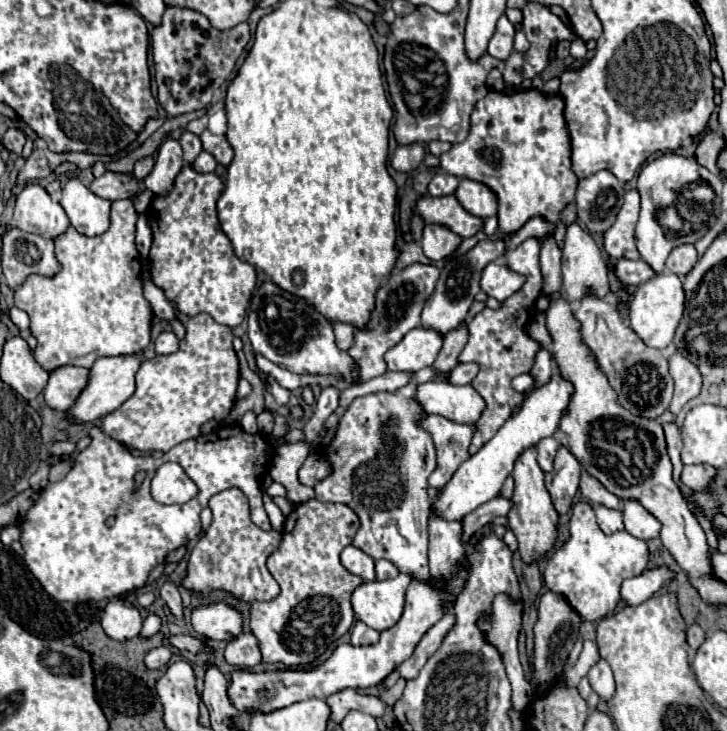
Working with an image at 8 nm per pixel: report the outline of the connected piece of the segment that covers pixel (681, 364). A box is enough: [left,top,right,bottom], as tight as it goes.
[670,353,702,413]

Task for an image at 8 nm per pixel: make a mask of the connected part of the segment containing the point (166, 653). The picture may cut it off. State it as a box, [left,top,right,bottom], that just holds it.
[144,647,172,669]

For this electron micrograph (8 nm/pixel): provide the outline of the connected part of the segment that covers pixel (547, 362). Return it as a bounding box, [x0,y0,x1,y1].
[530,349,552,387]

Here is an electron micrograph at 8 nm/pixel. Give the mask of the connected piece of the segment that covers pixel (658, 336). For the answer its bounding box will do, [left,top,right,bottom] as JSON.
[628,271,684,349]

